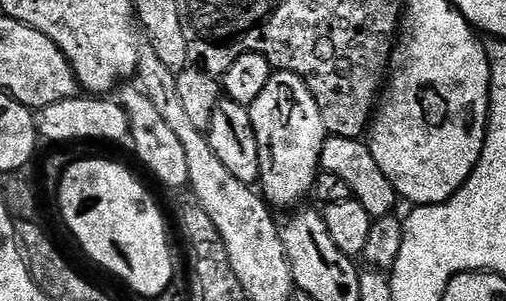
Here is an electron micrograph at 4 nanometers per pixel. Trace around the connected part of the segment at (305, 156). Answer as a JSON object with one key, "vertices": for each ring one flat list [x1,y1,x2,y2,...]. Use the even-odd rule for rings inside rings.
{"vertices":[[274,71,273,77,263,86,263,94,248,105,249,117,255,130,255,142,259,146,259,191,274,209,292,209,310,191,314,191,321,166,321,151,327,139,319,106,307,90,304,80,293,72]]}

